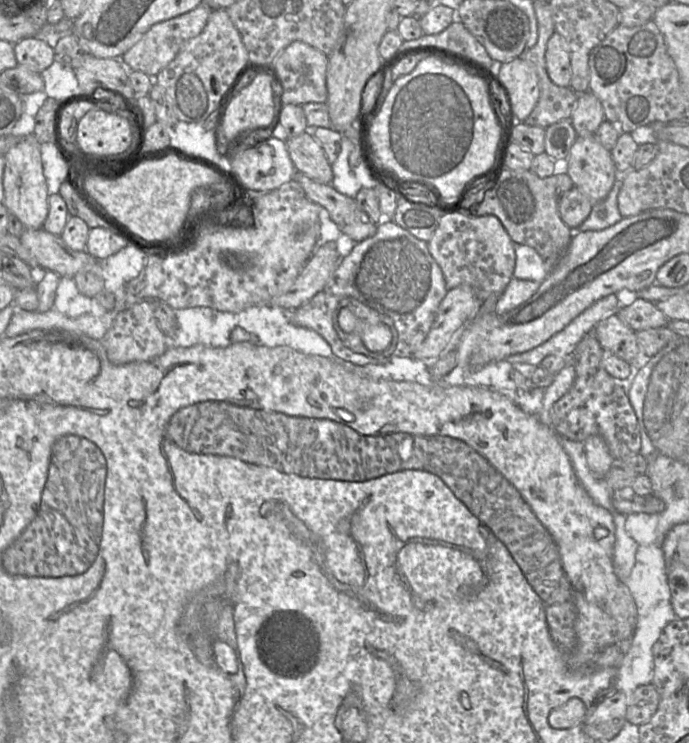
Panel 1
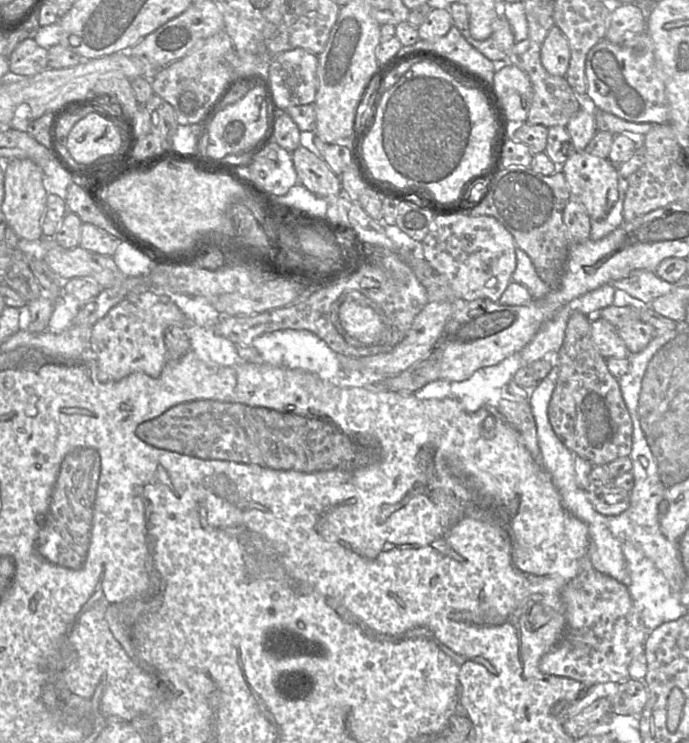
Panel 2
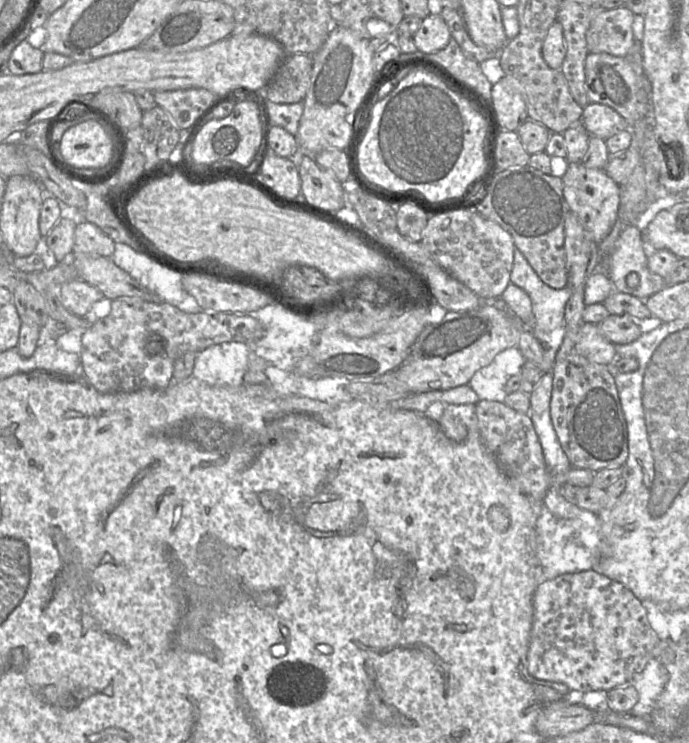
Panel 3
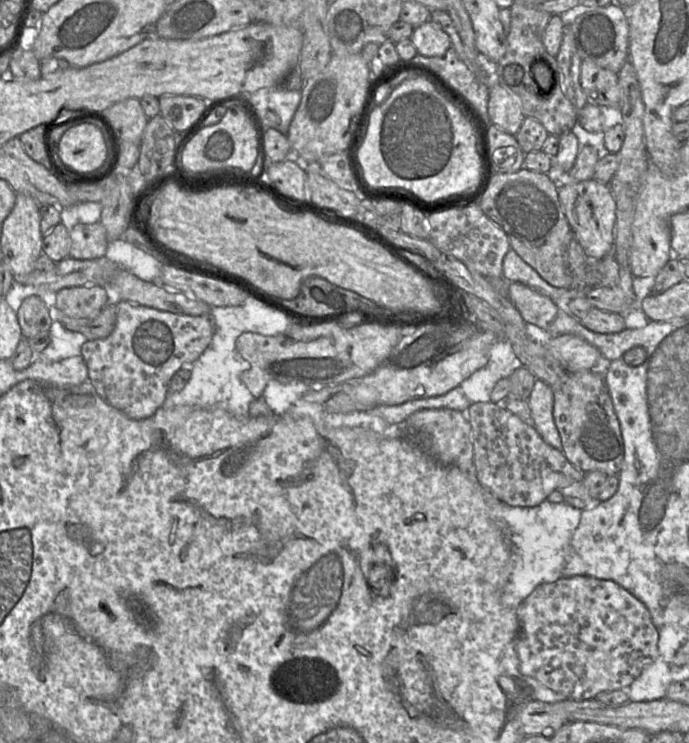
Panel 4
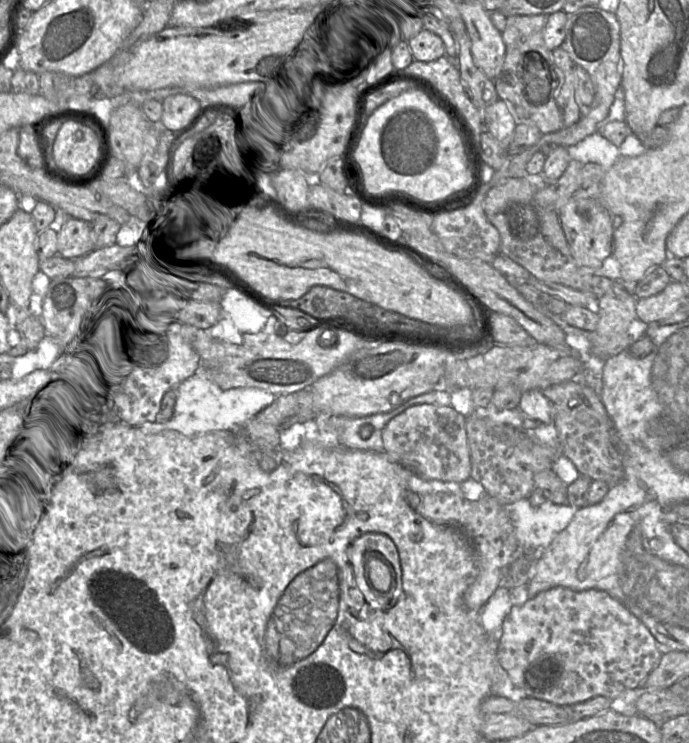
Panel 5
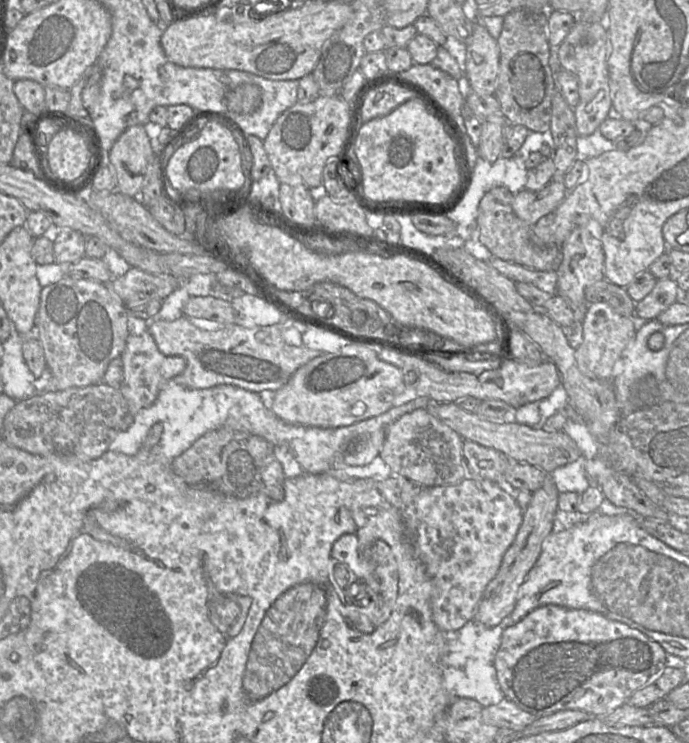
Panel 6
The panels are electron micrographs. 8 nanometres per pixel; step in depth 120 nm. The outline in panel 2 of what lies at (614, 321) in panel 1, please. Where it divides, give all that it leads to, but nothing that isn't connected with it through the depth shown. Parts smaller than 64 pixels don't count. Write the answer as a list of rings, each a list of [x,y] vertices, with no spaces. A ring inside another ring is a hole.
[[[600,317],[590,320],[590,327],[593,342],[605,359],[628,357],[630,352],[620,338],[617,327]]]

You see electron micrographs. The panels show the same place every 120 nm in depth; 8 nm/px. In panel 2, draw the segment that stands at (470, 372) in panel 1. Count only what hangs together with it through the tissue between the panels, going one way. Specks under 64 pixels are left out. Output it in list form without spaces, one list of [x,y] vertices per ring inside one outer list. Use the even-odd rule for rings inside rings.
[[[520,352],[514,353],[496,365],[478,369],[469,379],[461,382],[449,382],[436,379],[428,382],[423,387],[413,392],[413,394],[419,399],[444,399],[447,397],[454,397],[468,412],[476,412],[484,406],[496,406],[502,399],[526,401],[520,397],[510,395],[507,391],[508,383],[512,380],[513,375],[524,366],[527,365],[521,358]]]

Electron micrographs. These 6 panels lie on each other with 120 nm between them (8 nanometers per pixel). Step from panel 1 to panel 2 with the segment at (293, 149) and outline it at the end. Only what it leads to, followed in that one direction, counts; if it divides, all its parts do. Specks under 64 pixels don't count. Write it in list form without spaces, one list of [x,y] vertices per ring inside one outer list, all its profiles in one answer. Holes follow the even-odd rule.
[[[300,145],[291,153],[291,156],[298,183],[311,193],[324,199],[336,198],[342,193],[340,177],[316,152]]]

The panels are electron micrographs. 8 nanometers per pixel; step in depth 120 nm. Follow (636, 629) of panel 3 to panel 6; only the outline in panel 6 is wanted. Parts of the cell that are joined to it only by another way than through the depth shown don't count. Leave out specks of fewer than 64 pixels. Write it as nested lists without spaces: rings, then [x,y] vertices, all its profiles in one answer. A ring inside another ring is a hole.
[[[553,604],[540,606],[527,614],[519,622],[504,628],[501,645],[495,658],[497,679],[505,699],[520,709],[539,718],[565,710],[581,710],[591,717],[601,717],[622,706],[639,688],[655,678],[670,661],[670,656],[662,646],[639,630],[618,621],[610,620],[601,613],[584,609],[571,609]]]

